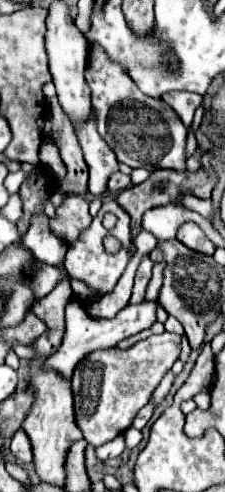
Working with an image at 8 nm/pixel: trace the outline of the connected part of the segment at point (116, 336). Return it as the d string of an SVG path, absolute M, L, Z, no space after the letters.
M72 300L68 306L66 306L66 332L64 332L64 340L62 340L62 346L58 348L56 354L52 354L48 360L46 360L46 368L52 368L56 372L60 372L62 376L72 376L72 370L74 366L90 352L94 350L100 350L100 348L114 348L120 340L132 336L132 334L138 334L146 328L150 328L152 324L156 322L156 302L142 302L138 306L134 304L128 304L124 306L114 318L100 318L100 320L92 320L84 306L76 300Z

